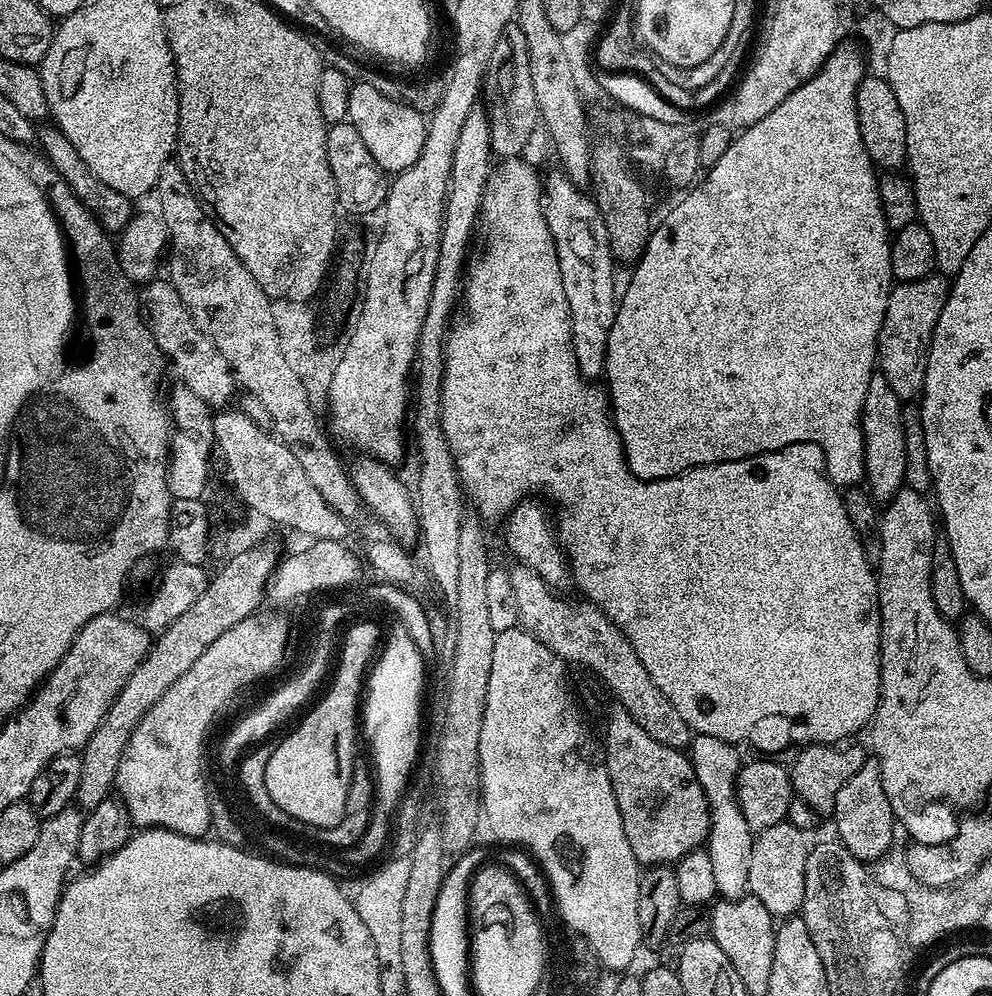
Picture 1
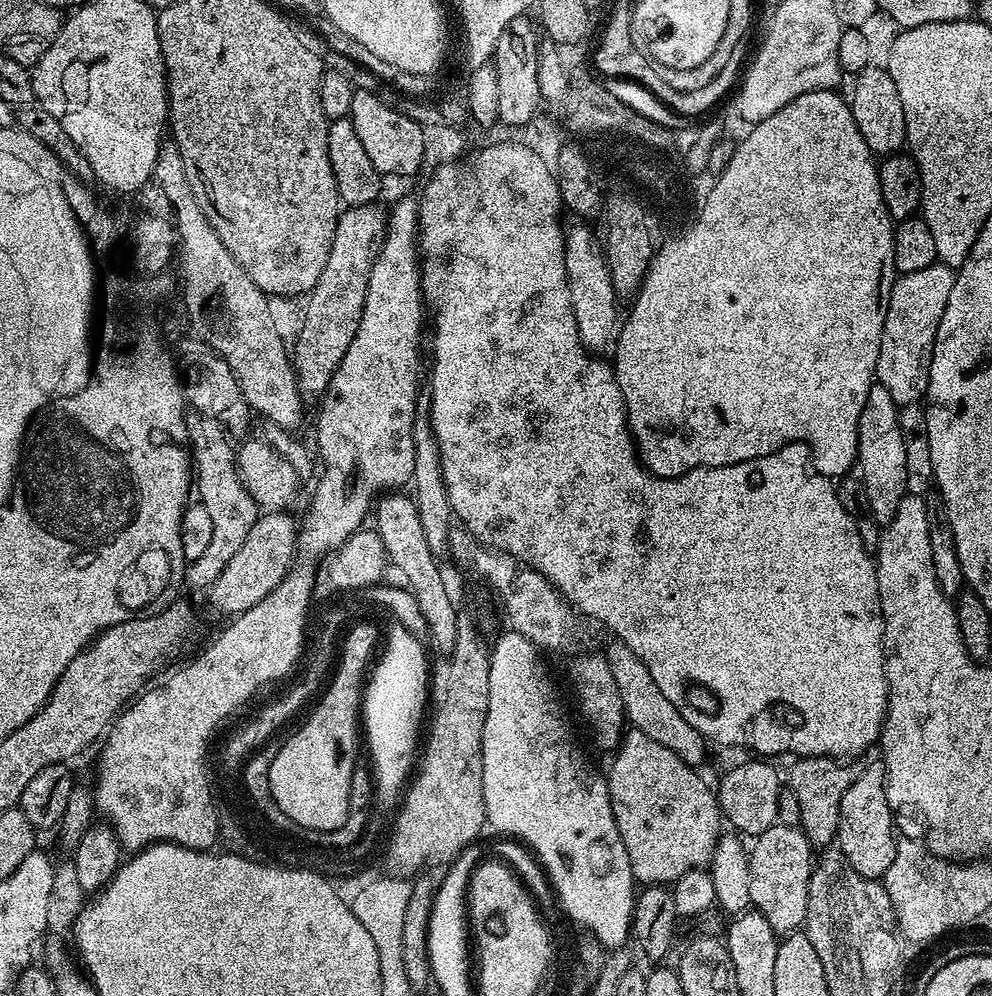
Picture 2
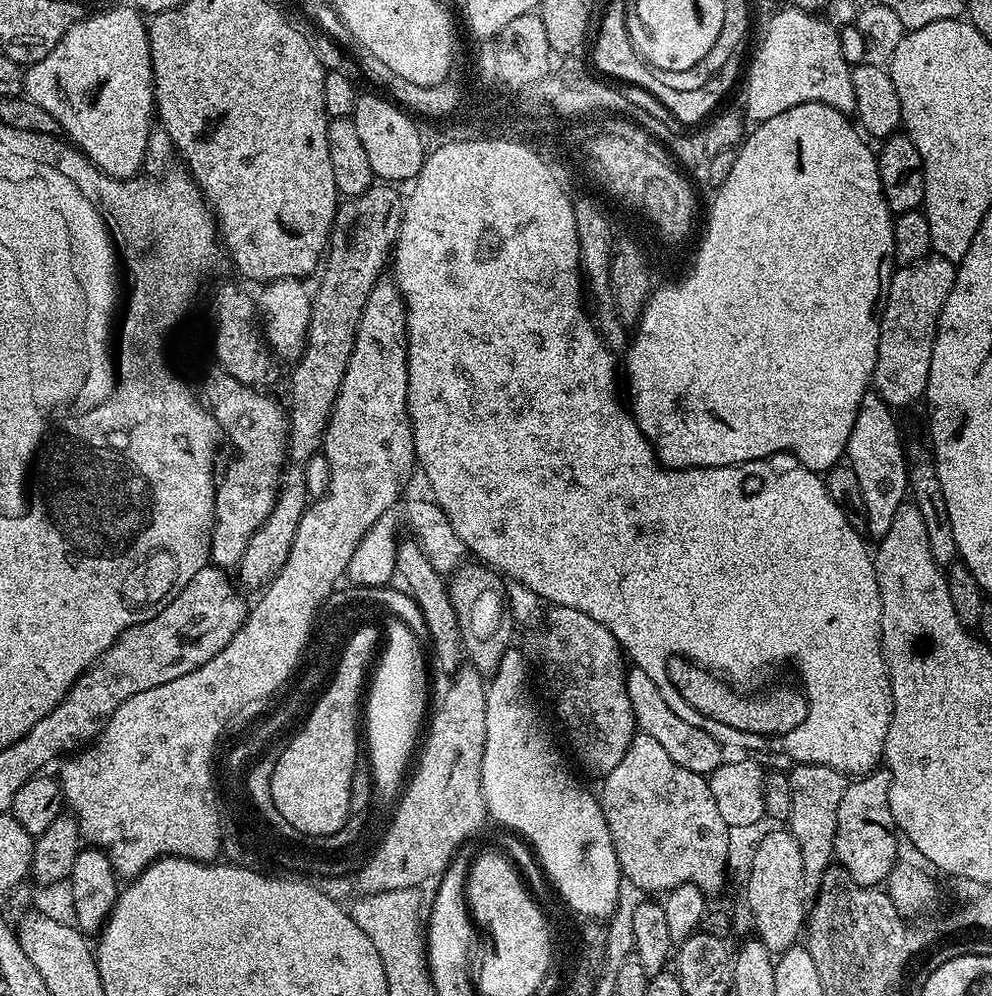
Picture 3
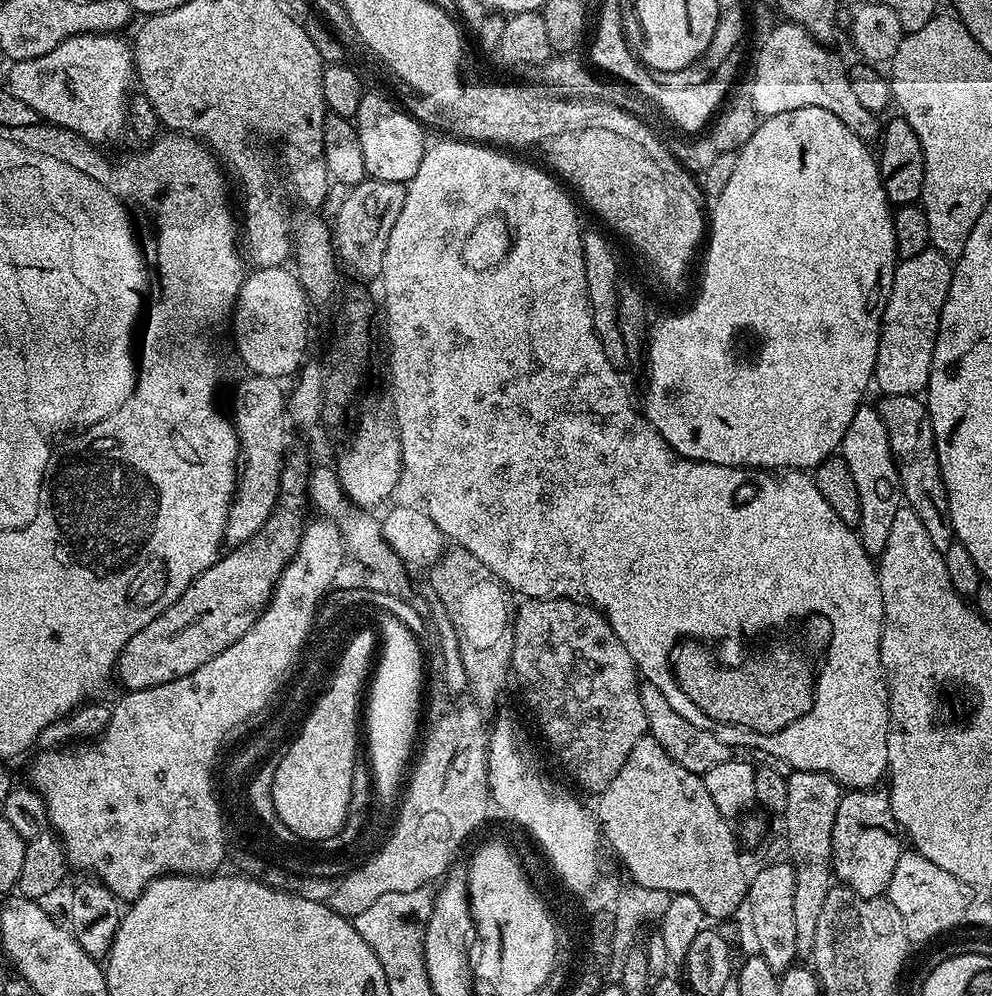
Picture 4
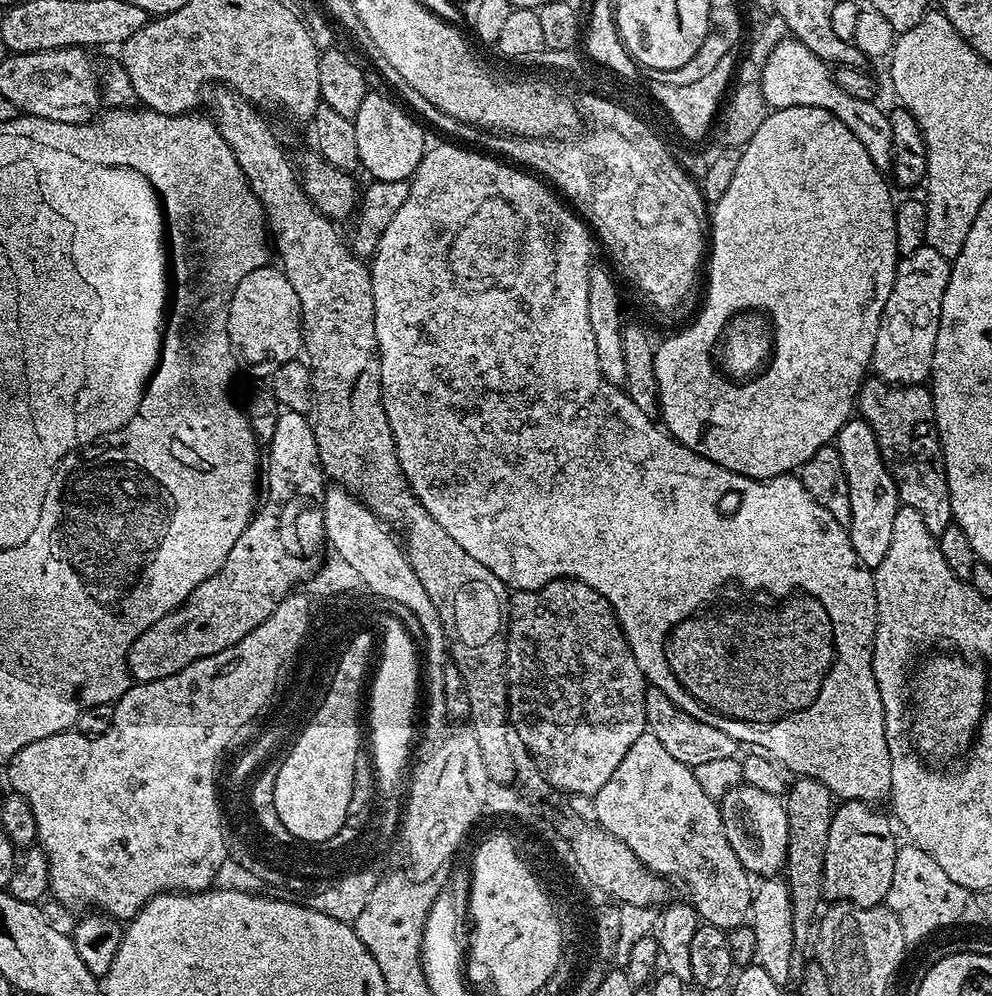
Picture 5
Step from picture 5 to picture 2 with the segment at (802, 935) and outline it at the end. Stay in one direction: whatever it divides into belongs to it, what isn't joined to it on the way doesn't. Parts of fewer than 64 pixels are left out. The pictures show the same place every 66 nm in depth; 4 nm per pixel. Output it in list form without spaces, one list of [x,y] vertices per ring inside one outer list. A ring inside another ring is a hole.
[[[828,756],[799,757],[794,762],[788,776],[786,774],[786,782],[789,791],[797,795],[801,831],[815,847],[827,847],[835,839],[842,795],[857,780],[861,765]]]

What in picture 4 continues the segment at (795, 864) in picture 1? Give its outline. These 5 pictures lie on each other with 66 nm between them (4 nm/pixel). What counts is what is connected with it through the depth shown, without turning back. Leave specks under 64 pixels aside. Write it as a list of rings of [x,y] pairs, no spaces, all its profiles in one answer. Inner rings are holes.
[[[788,862],[768,864],[757,876],[751,877],[746,897],[746,912],[752,919],[752,936],[756,939],[758,954],[778,974],[797,963],[795,954],[796,928],[794,926],[793,901],[795,870]]]

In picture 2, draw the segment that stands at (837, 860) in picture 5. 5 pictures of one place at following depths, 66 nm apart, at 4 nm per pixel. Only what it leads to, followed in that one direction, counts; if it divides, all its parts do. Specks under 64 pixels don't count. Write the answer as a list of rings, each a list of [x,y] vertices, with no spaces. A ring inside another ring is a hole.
[[[876,758],[873,764],[864,764],[858,778],[842,795],[840,821],[835,839],[838,841],[844,861],[860,876],[868,880],[883,877],[894,860],[897,829],[892,829],[893,805],[886,798],[886,774],[883,759]]]

